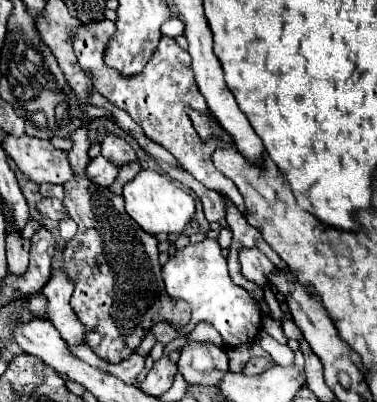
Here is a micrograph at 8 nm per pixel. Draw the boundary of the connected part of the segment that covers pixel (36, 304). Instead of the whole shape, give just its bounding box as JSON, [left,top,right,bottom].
[27,292,47,318]

